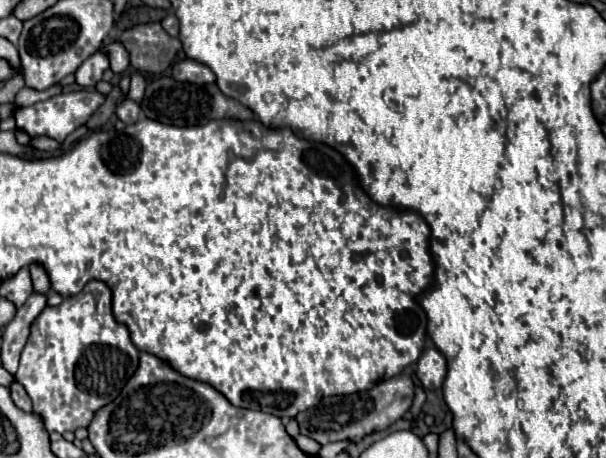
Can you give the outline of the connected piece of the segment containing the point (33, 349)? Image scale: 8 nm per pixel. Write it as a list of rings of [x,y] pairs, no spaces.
[[[92,279],[86,287],[72,297],[66,297],[60,305],[46,307],[38,319],[32,323],[32,333],[20,355],[20,367],[16,371],[16,381],[24,385],[32,399],[32,407],[44,417],[46,431],[76,431],[78,427],[88,427],[94,413],[108,405],[118,389],[134,375],[138,367],[138,349],[130,341],[128,329],[118,323],[112,315],[112,291],[104,281]]]

